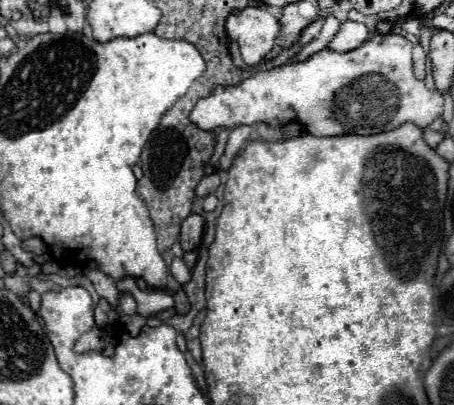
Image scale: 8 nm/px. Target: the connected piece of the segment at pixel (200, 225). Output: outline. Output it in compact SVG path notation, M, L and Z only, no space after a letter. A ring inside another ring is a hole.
M192 213L182 221L182 231L180 231L180 243L184 251L194 251L200 245L204 231L204 217Z

